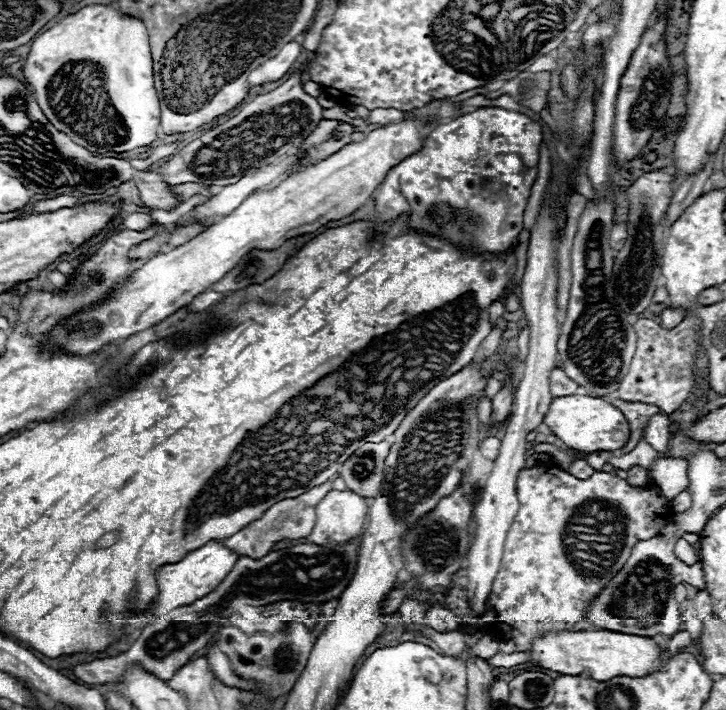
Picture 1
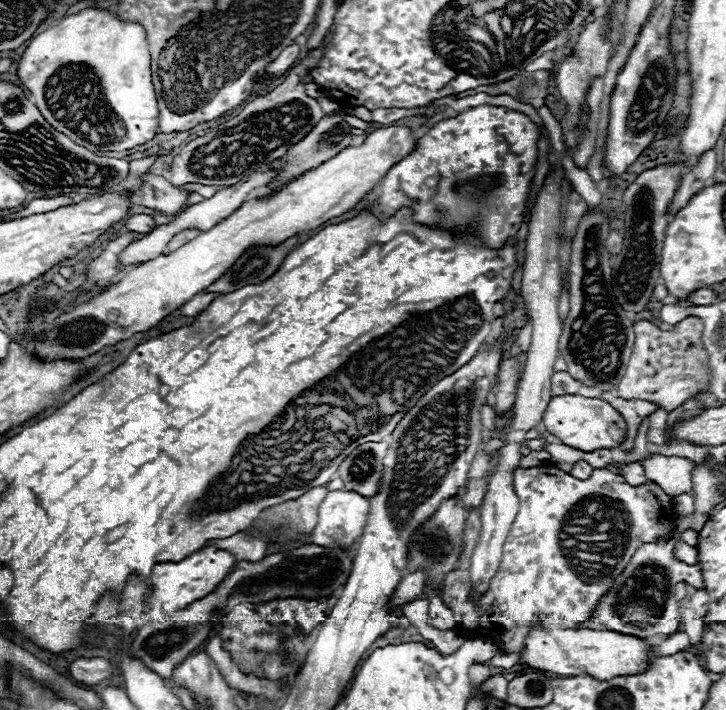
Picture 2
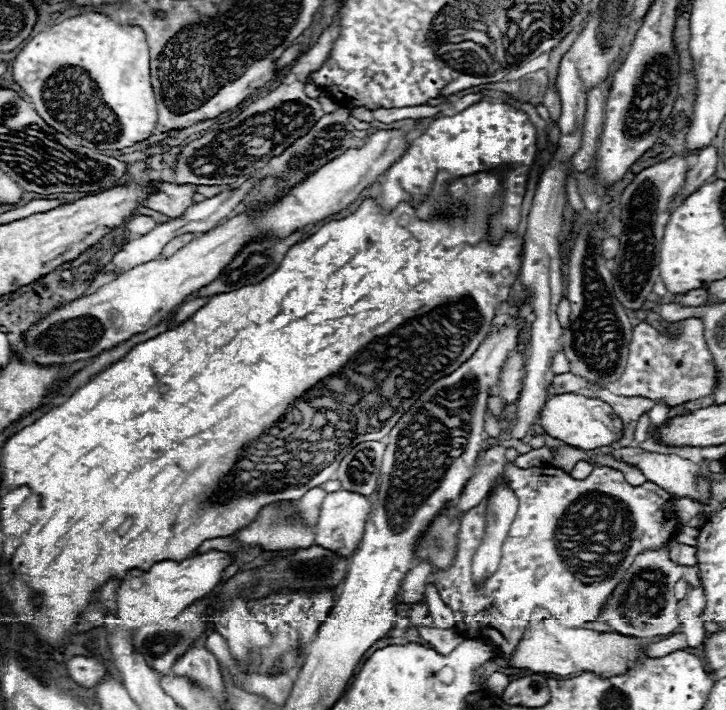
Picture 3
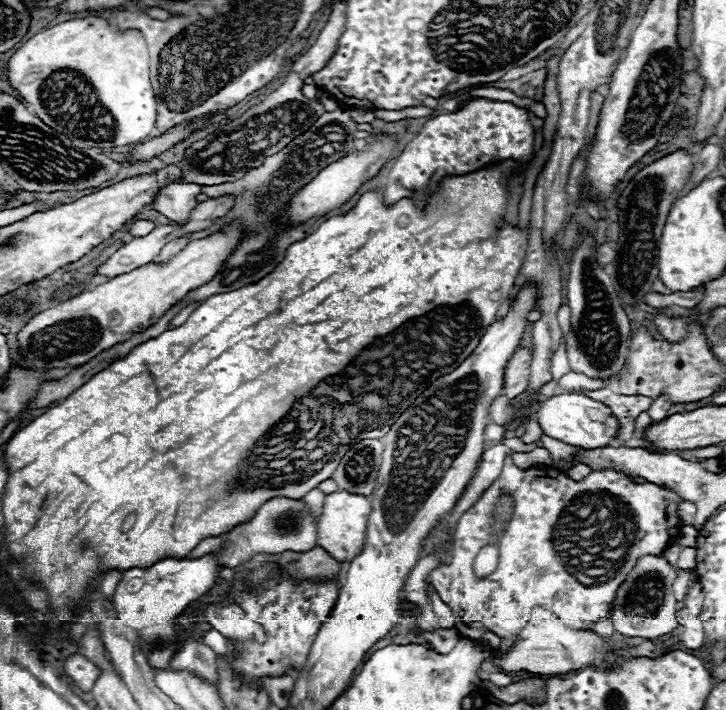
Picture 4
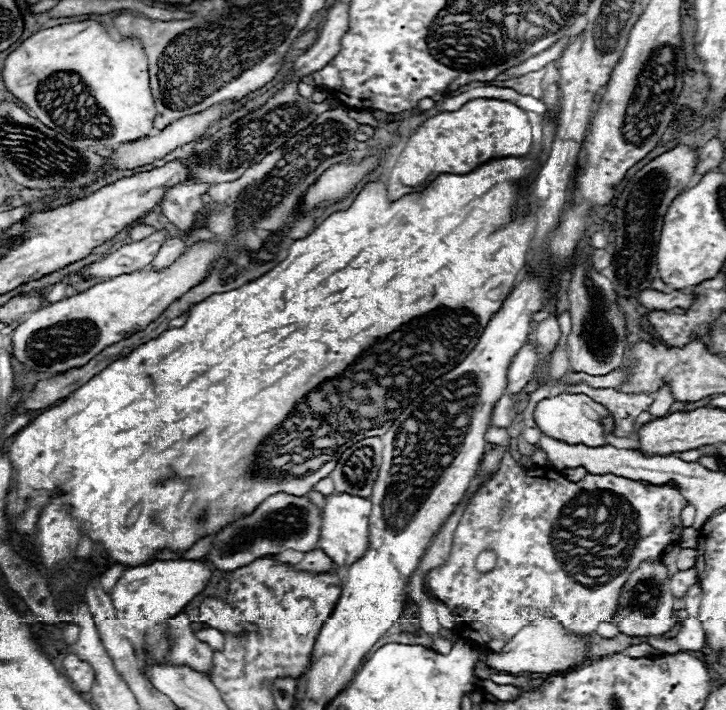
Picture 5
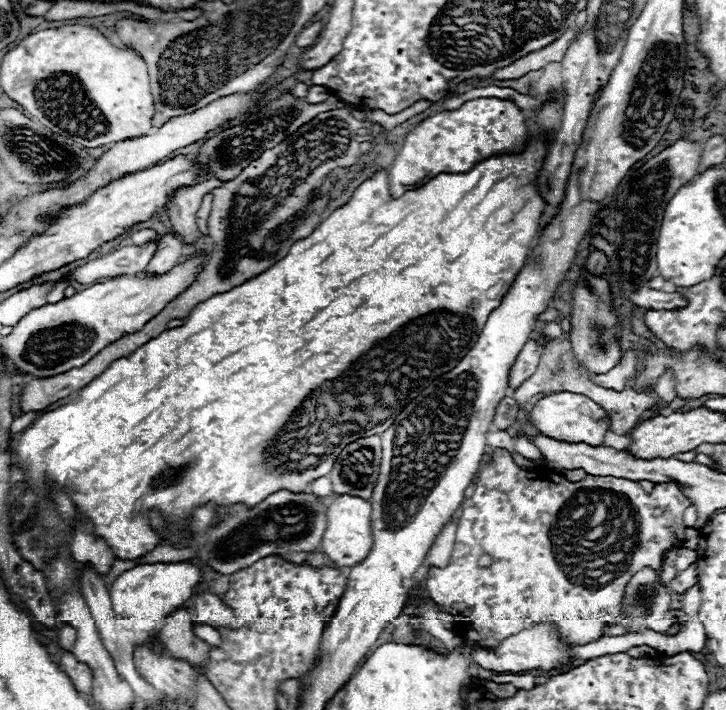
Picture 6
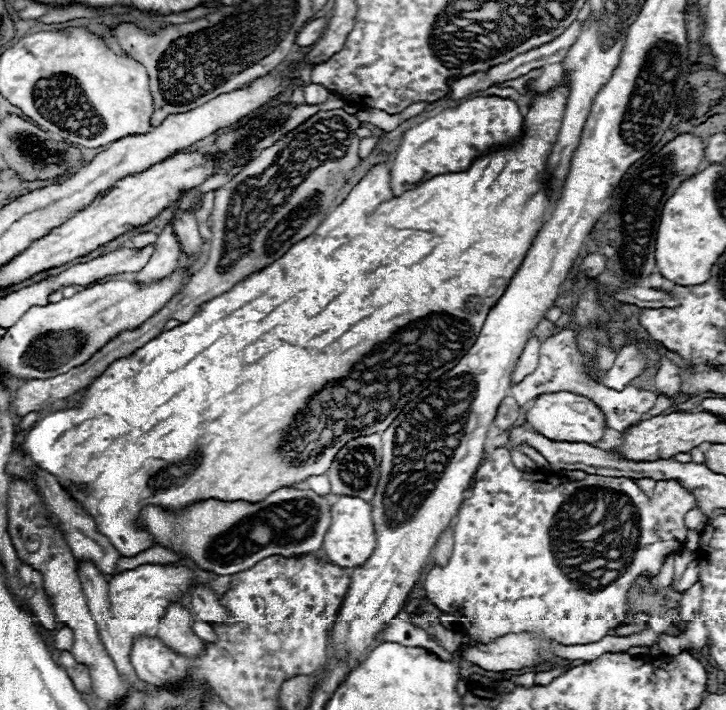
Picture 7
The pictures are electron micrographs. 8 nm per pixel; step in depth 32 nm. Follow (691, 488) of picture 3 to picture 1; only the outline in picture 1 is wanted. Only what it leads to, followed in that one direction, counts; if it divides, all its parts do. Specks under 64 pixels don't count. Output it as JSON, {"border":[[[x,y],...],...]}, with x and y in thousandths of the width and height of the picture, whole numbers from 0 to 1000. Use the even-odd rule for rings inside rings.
{"border":[[[909,645],[895,668],[923,707],[948,690],[948,654],[939,645]]]}

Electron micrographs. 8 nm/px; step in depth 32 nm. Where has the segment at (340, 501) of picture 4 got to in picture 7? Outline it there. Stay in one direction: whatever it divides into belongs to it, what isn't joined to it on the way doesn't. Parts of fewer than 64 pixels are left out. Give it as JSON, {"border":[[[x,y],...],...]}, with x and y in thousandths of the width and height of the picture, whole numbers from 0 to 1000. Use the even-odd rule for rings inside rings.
{"border":[[[468,699],[457,713],[455,713],[455,727],[457,738],[446,755],[444,775],[449,786],[471,800],[488,800],[501,794],[515,769],[518,769],[518,752],[515,752],[515,738],[512,738],[512,713],[510,707],[493,701],[493,699]]]}

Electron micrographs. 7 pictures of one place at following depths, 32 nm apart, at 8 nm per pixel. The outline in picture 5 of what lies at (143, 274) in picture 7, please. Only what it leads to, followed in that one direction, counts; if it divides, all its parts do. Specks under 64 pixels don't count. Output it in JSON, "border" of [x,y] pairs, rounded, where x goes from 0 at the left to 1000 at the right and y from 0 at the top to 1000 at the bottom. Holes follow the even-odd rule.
{"border":[[[253,335],[229,338],[229,344],[220,349],[218,361],[209,366],[212,377],[229,377],[229,372],[237,372],[251,358],[253,349],[256,349],[256,338]]]}

